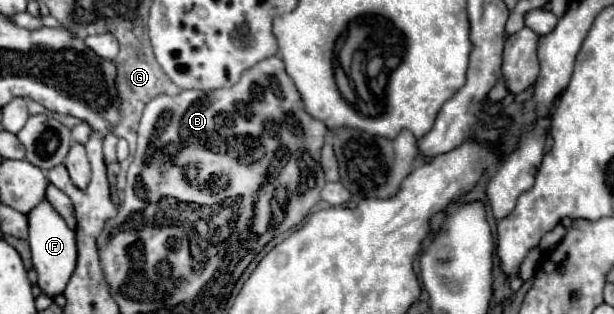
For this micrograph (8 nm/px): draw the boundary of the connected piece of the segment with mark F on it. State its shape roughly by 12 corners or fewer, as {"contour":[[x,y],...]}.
{"contour":[[45,200],[29,212],[29,244],[45,296],[63,294],[75,232]]}

